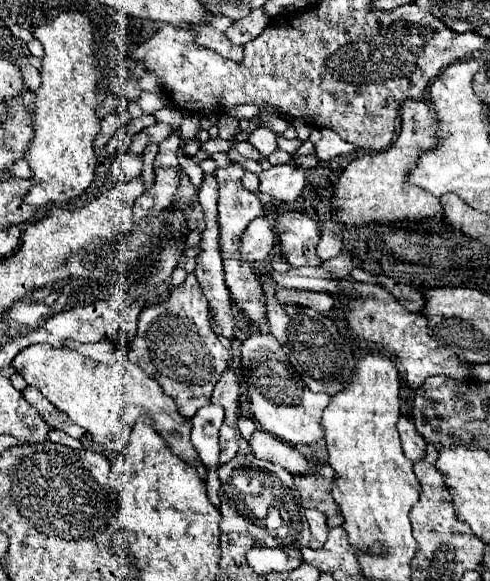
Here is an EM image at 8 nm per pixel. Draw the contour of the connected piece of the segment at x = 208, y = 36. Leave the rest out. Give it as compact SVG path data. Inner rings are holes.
M207 24L191 26L191 30L195 32L197 44L201 44L205 48L211 48L217 54L221 54L223 58L229 58L233 62L241 62L243 60L243 48L231 46L231 42L227 40L227 36L223 32L217 32L211 26L207 26Z

